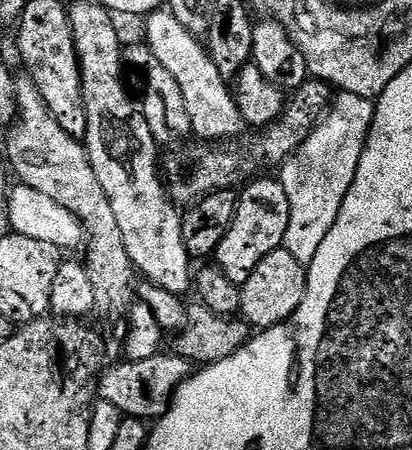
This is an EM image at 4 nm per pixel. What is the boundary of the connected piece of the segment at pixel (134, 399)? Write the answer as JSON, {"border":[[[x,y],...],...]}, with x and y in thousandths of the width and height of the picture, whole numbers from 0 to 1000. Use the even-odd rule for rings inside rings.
{"border":[[[393,782],[362,798],[299,800],[284,813],[262,811],[238,838],[238,882],[269,893],[303,924],[333,927],[354,938],[398,924],[437,853],[468,827],[466,802],[444,798],[425,782]]]}

